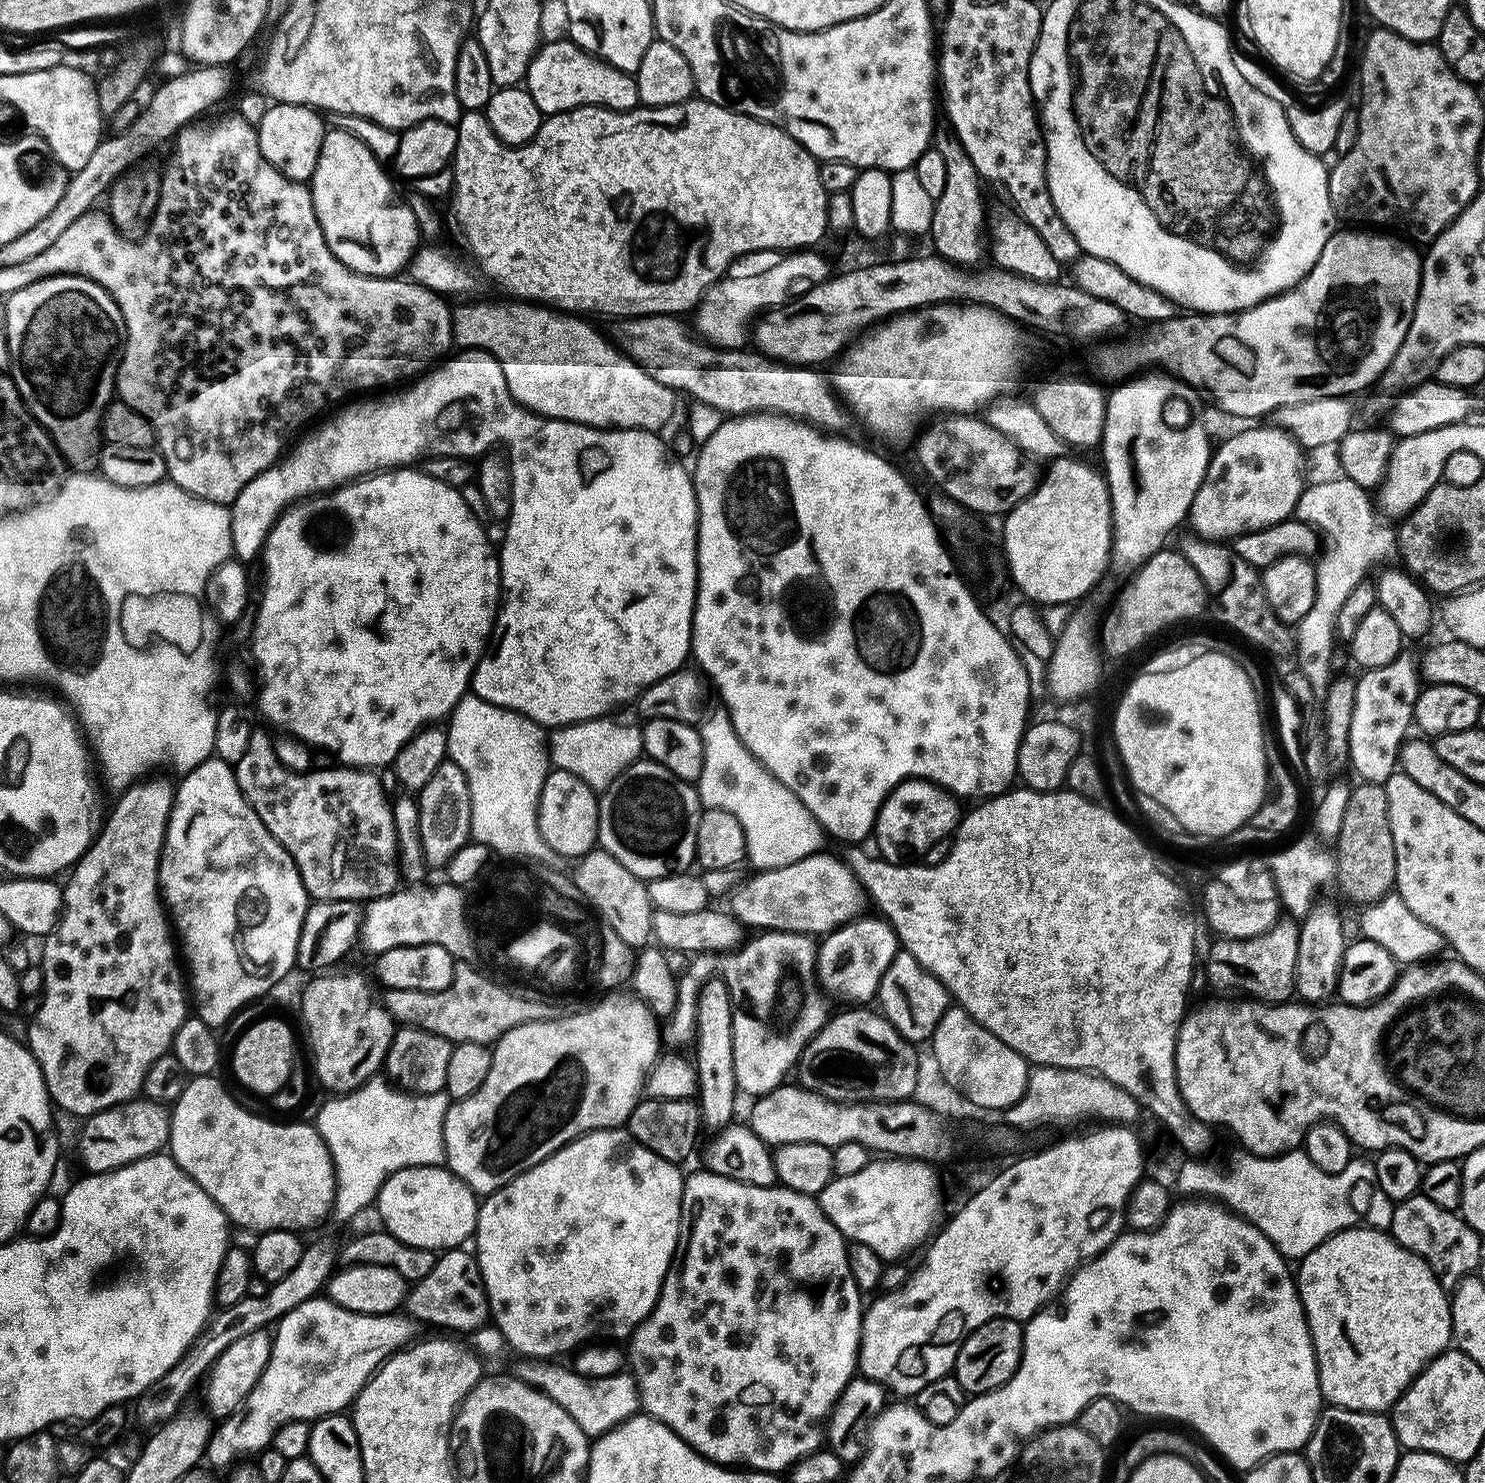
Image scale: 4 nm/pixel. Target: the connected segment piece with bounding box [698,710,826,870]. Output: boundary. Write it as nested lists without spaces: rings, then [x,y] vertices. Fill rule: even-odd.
[[[713,711],[698,728],[704,747],[704,765],[698,781],[701,805],[704,808],[726,810],[734,814],[738,822],[742,822],[746,834],[746,860],[749,865],[752,863],[756,870],[790,866],[802,858],[817,855],[823,849],[820,847],[823,846],[824,840],[826,841],[824,829],[810,814],[810,810],[806,810],[803,802],[789,788],[782,786],[782,782],[778,782],[778,778],[774,778],[771,772],[767,772],[756,761],[754,754],[750,754],[750,750],[746,750],[727,711],[719,711]]]

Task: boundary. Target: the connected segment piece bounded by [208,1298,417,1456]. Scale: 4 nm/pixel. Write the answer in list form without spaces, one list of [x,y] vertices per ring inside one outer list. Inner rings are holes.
[[[313,1298],[302,1302],[285,1316],[281,1316],[275,1325],[272,1353],[266,1362],[266,1370],[262,1370],[254,1390],[250,1390],[250,1394],[244,1399],[242,1411],[239,1415],[227,1417],[221,1423],[224,1424],[221,1428],[219,1425],[218,1434],[213,1434],[208,1444],[216,1444],[216,1448],[224,1448],[224,1452],[230,1452],[234,1456],[242,1452],[259,1454],[271,1445],[274,1438],[275,1432],[264,1432],[264,1428],[268,1428],[268,1420],[272,1420],[272,1428],[278,1431],[282,1426],[280,1420],[285,1424],[291,1422],[288,1416],[293,1416],[295,1420],[315,1422],[322,1416],[343,1413],[355,1401],[373,1372],[393,1352],[401,1351],[413,1339],[411,1336],[416,1332],[415,1326],[417,1327],[413,1317],[407,1314],[367,1316],[361,1312],[346,1310],[327,1298]]]

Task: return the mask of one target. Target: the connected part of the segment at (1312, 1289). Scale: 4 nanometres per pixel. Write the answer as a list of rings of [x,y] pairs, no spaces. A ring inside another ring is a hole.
[[[1348,1226],[1336,1230],[1333,1236],[1317,1243],[1299,1261],[1300,1269],[1295,1269],[1296,1290],[1304,1307],[1304,1317],[1308,1320],[1308,1332],[1312,1335],[1312,1349],[1316,1351],[1316,1371],[1320,1374],[1320,1394],[1329,1405],[1337,1408],[1349,1408],[1351,1412],[1387,1413],[1396,1401],[1404,1395],[1412,1381],[1453,1343],[1451,1303],[1445,1285],[1434,1274],[1434,1270],[1418,1254],[1406,1250],[1406,1246],[1393,1238],[1387,1231],[1367,1226]]]

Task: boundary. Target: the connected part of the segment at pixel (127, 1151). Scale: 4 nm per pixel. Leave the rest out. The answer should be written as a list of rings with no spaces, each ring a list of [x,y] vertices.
[[[133,1098],[126,1104],[116,1104],[101,1112],[87,1117],[83,1121],[84,1129],[80,1132],[80,1156],[89,1173],[114,1171],[116,1168],[125,1167],[134,1163],[135,1160],[154,1156],[168,1143],[168,1131],[172,1125],[170,1112],[163,1103],[147,1098]]]

